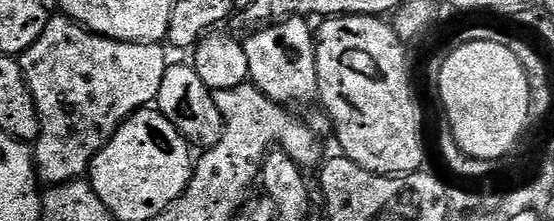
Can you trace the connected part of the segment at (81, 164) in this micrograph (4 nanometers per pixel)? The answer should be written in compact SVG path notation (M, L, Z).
M54 16L49 20L44 35L18 58L24 78L34 96L40 121L40 135L34 143L34 157L36 177L45 187L83 179L91 171L98 152L120 127L121 122L125 122L134 112L155 103L158 88L162 88L162 76L166 76L170 65L167 52L169 53L160 44L107 38L79 26L73 18L67 16Z

